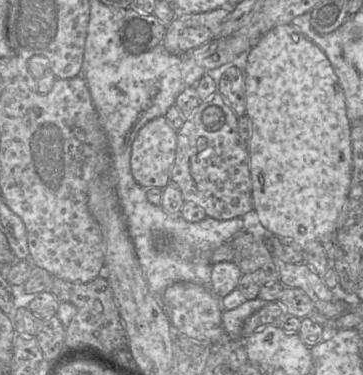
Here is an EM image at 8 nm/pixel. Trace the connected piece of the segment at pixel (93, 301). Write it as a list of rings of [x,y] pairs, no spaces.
[[[101,274],[88,283],[75,283],[53,277],[50,292],[59,302],[72,303],[77,309],[65,329],[65,346],[91,345],[105,354],[113,354],[117,349],[128,348],[128,335],[113,290],[105,275]]]

